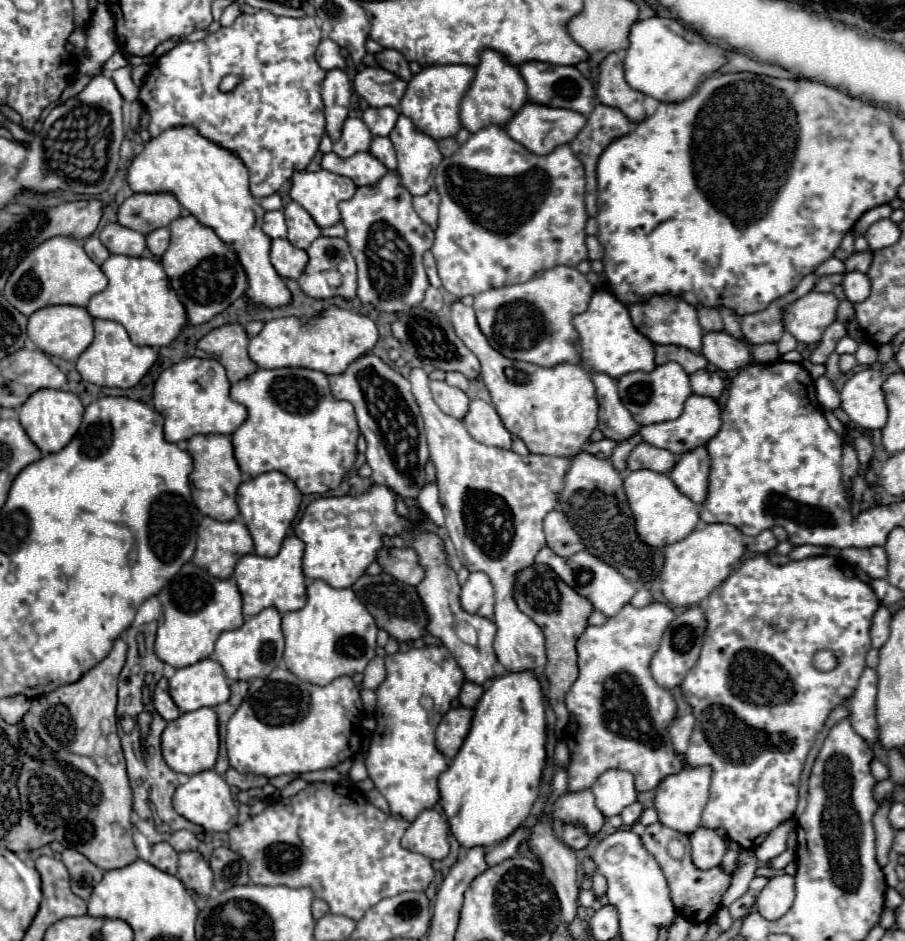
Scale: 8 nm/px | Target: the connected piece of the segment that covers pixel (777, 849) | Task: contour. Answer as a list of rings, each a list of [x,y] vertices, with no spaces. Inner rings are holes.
[[[775,828],[765,838],[763,843],[754,850],[756,857],[767,862],[777,856],[780,856],[786,850],[786,840],[794,828]]]

